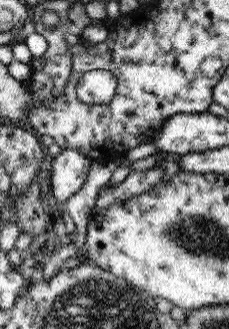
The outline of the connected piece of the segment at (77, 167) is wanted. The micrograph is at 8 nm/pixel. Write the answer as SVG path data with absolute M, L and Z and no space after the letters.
M64 149L51 162L51 195L57 207L64 208L68 199L86 183L92 161L75 149Z

